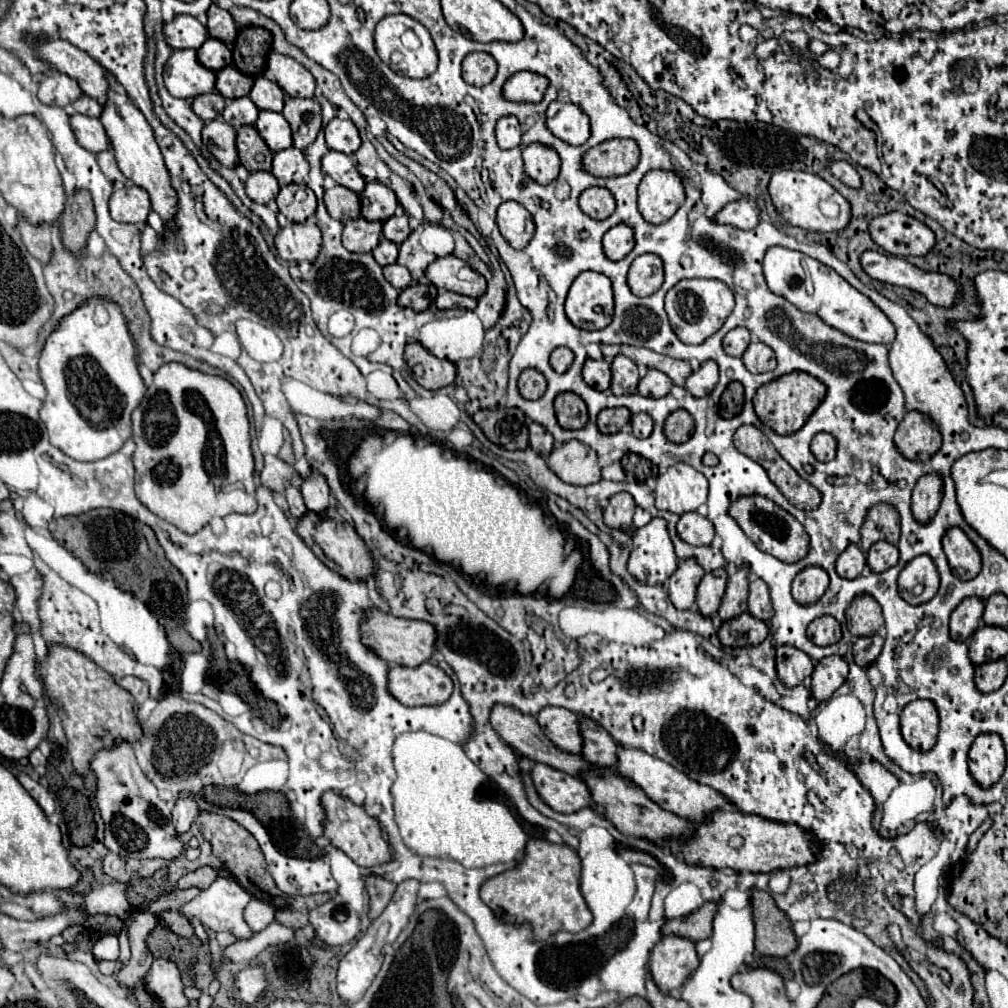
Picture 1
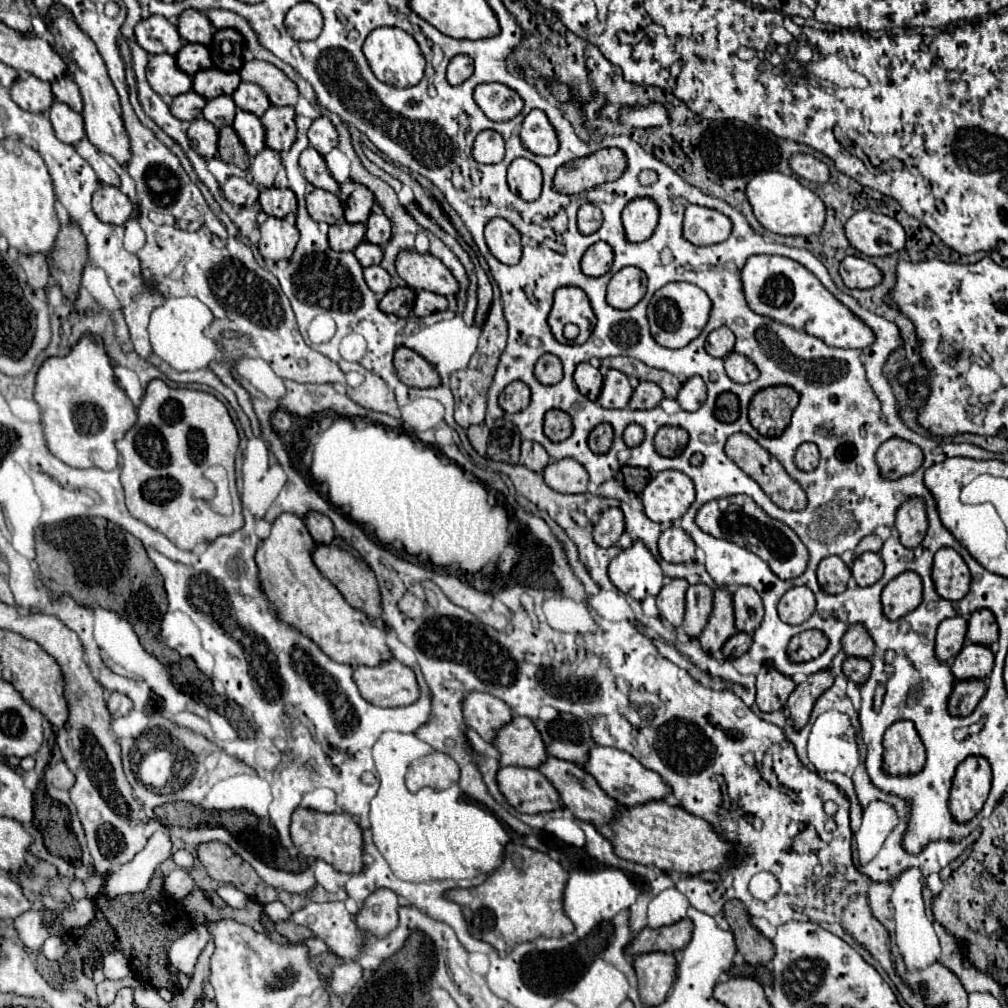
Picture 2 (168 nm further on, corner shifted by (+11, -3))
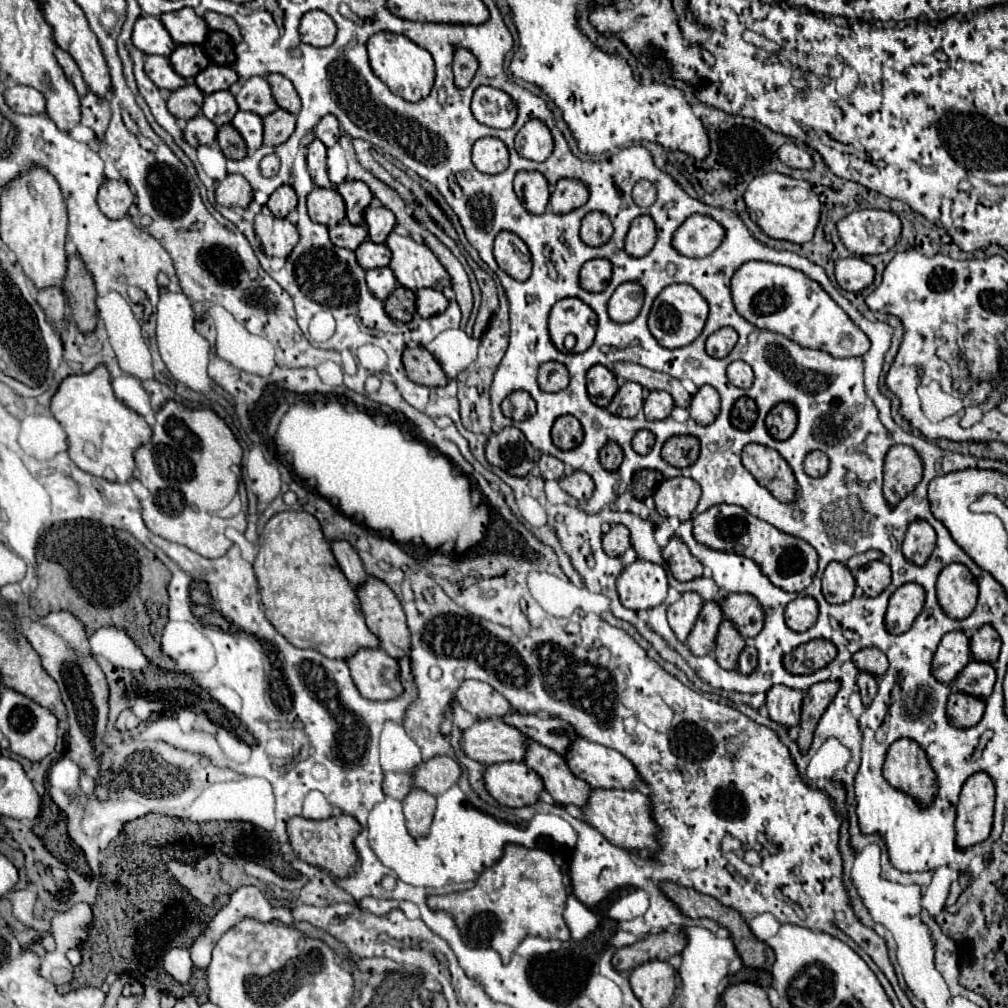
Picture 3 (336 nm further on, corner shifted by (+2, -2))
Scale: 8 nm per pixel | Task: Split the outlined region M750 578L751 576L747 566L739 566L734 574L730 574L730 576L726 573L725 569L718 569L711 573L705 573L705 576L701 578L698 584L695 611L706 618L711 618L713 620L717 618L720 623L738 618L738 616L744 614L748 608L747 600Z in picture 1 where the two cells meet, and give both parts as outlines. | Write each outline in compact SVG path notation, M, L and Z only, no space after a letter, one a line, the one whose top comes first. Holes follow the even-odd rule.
M739 566L734 574L730 574L717 612L718 622L724 623L738 618L747 611L750 578L747 566Z
M725 569L705 573L697 588L695 599L695 611L697 613L706 618L716 620L728 578L729 575Z

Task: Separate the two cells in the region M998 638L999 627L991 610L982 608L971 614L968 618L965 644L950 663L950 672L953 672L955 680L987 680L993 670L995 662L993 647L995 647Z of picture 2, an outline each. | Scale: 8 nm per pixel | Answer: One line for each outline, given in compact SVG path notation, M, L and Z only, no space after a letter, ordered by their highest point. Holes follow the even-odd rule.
M987 608L977 609L968 618L966 640L971 643L980 643L995 647L999 638L999 627L991 610Z
M966 640L957 656L951 660L950 672L955 680L987 680L993 670L995 649Z

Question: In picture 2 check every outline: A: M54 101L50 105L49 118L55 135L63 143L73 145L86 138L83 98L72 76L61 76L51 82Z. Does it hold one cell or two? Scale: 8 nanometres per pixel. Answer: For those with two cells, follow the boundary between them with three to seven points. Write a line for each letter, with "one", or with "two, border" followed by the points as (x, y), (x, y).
A: two, border (54, 99), (56, 98), (60, 102), (67, 104), (81, 114)

